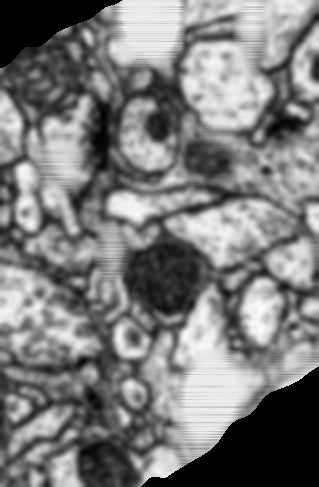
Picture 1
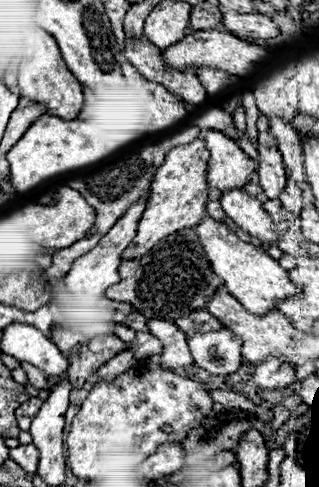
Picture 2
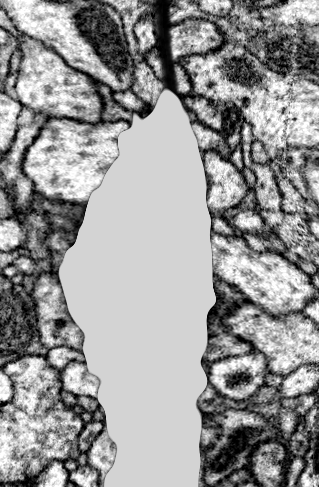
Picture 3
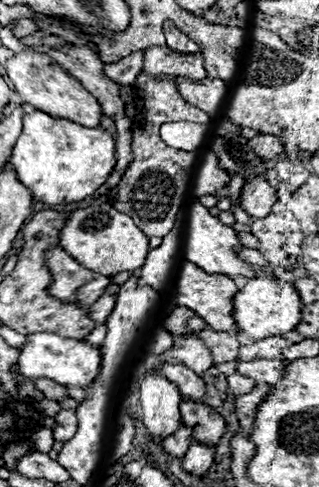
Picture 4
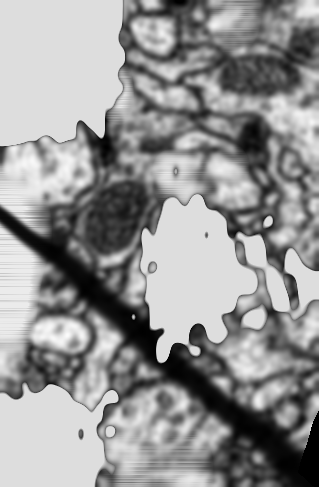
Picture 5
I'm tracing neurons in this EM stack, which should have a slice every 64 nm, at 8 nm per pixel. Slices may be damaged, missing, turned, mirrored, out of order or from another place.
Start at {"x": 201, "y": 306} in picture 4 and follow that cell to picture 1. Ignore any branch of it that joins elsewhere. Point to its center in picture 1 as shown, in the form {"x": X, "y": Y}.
{"x": 166, "y": 398}

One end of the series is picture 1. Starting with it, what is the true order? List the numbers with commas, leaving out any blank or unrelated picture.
1, 2, 3, 5, 4

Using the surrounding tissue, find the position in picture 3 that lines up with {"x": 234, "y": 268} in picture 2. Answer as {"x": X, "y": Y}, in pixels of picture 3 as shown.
{"x": 260, "y": 285}

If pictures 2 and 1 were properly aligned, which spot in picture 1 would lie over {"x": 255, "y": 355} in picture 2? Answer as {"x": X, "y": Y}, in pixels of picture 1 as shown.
{"x": 143, "y": 371}

